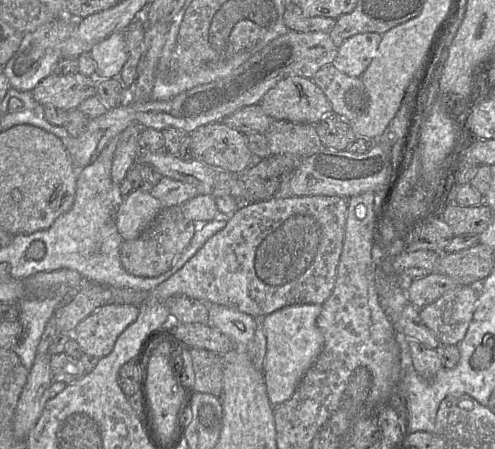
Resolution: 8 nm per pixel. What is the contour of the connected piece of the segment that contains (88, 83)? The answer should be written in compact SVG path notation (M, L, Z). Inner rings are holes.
M79 72L44 78L32 91L42 106L51 105L67 111L75 110L89 97L96 96L97 78Z

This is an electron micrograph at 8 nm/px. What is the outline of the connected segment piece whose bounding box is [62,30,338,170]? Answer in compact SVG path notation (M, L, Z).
M288 30L256 51L227 77L186 90L166 101L121 103L108 109L105 114L91 119L86 131L79 137L67 136L62 142L74 166L80 170L91 163L113 138L120 137L133 123L140 123L146 128L159 131L164 128L177 128L189 134L198 127L222 121L246 106L259 104L263 96L282 79L299 76L312 80L321 67L333 62L337 51L338 48L333 43L330 33Z

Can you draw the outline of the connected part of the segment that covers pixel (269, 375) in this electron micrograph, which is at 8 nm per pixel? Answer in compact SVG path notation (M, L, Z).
M293 304L266 315L262 320L266 336L262 372L267 396L273 406L293 395L300 380L322 351L324 338L316 324L321 308L320 304Z

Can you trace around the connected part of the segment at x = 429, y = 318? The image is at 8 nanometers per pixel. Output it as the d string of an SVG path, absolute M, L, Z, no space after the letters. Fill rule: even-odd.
M461 285L419 310L420 318L441 345L458 345L473 319L479 292Z

